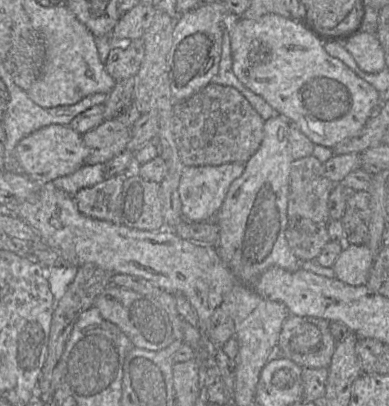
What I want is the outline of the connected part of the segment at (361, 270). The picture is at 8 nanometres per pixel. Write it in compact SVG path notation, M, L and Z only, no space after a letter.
M345 244L333 265L335 277L349 285L366 285L373 261L368 244Z

